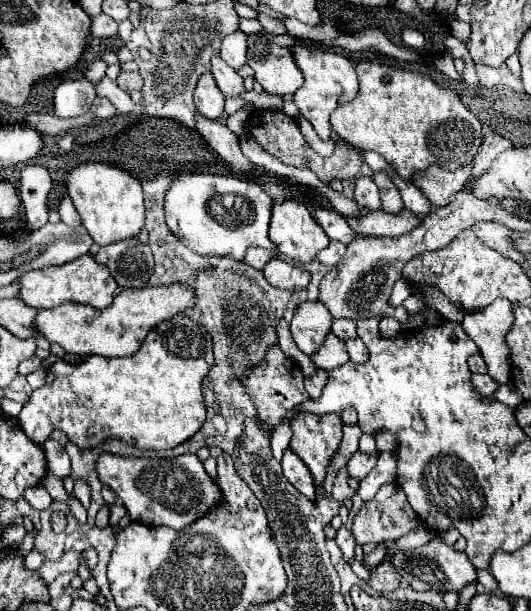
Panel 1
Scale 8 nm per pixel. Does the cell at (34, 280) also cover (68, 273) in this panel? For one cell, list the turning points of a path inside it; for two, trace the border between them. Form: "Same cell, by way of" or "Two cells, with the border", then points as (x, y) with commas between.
Same cell, by way of (59, 281)

